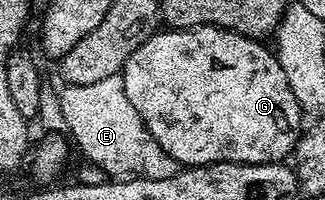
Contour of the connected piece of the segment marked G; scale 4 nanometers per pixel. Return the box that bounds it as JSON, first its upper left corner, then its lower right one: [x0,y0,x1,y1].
[121,24,304,166]

